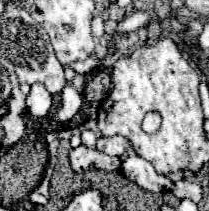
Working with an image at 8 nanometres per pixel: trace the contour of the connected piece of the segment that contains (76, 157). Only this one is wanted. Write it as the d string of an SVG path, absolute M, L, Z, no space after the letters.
M87 146L73 148L71 154L69 154L69 160L71 160L73 172L87 172L93 166L99 168L99 170L105 170L105 172L115 172L115 170L121 168L119 158L111 158L103 152L95 150L95 148L87 148Z

